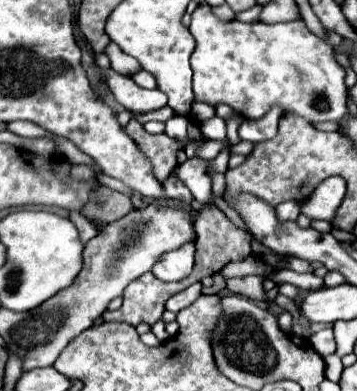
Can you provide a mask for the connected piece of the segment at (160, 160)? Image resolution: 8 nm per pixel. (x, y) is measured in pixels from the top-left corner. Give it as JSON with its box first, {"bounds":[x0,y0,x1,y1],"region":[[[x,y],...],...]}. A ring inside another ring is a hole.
{"bounds":[124,119,186,181],"region":[[[134,119],[130,120],[124,130],[132,137],[135,143],[140,145],[140,149],[152,161],[156,179],[158,181],[166,181],[172,175],[174,167],[176,167],[176,153],[180,149],[184,149],[186,143],[178,141],[178,139],[172,139],[165,133],[158,135],[149,134],[145,131],[143,125]]]}

